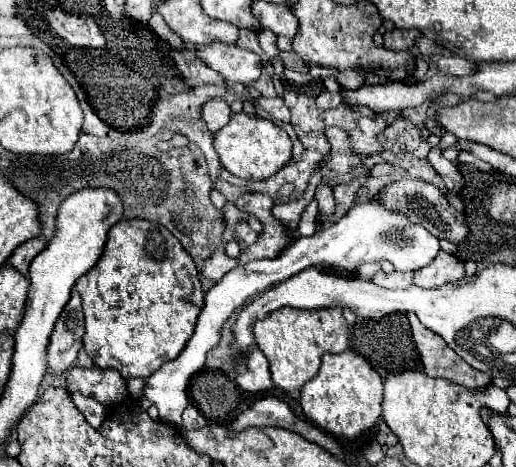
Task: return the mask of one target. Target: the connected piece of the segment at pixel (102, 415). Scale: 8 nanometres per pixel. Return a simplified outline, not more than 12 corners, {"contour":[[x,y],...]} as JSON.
{"contour":[[72,394],[74,404],[92,428],[108,416],[106,406],[94,398]]}

